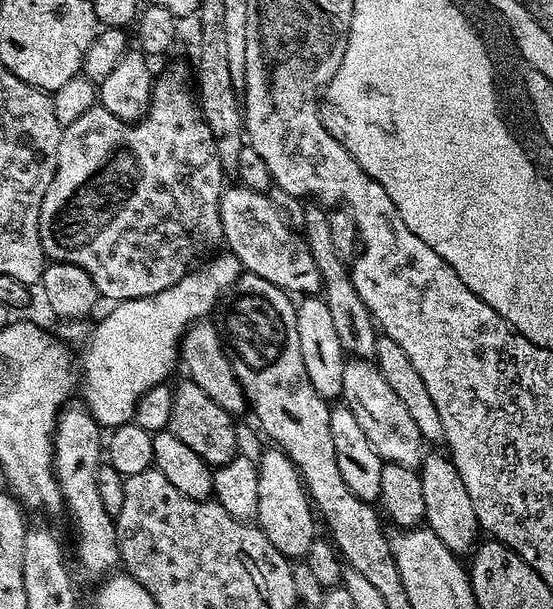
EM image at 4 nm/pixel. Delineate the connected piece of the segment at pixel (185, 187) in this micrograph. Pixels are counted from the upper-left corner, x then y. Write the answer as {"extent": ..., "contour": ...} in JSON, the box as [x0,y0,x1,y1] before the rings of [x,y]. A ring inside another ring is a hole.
{"extent":[39,78,226,300],"contour":[[[158,78],[144,119],[125,123],[107,108],[95,105],[79,121],[63,128],[55,177],[47,185],[39,213],[43,253],[46,260],[83,269],[95,281],[102,300],[142,299],[163,293],[222,246],[221,192],[226,183],[217,143],[194,96],[192,99],[181,88],[179,80]]]}

